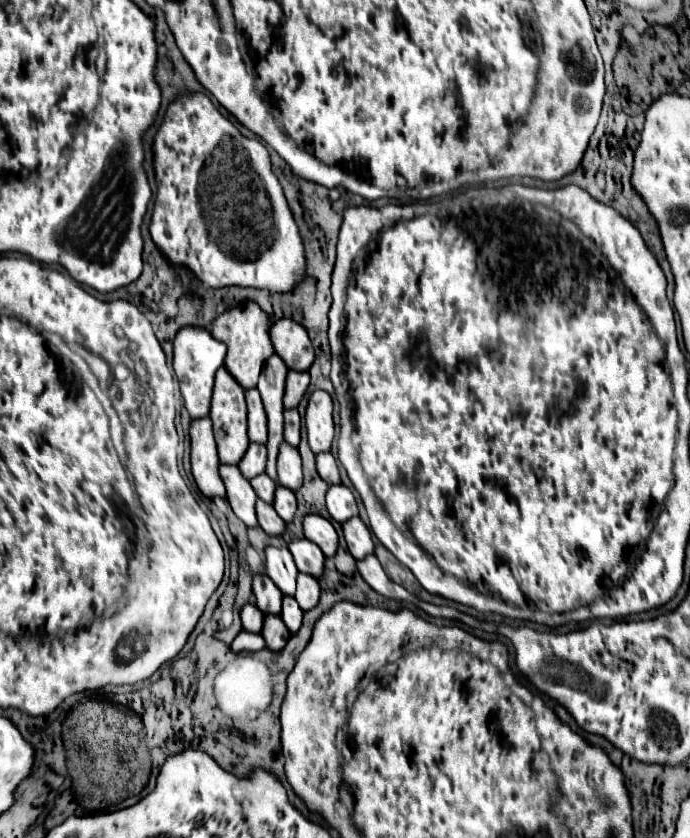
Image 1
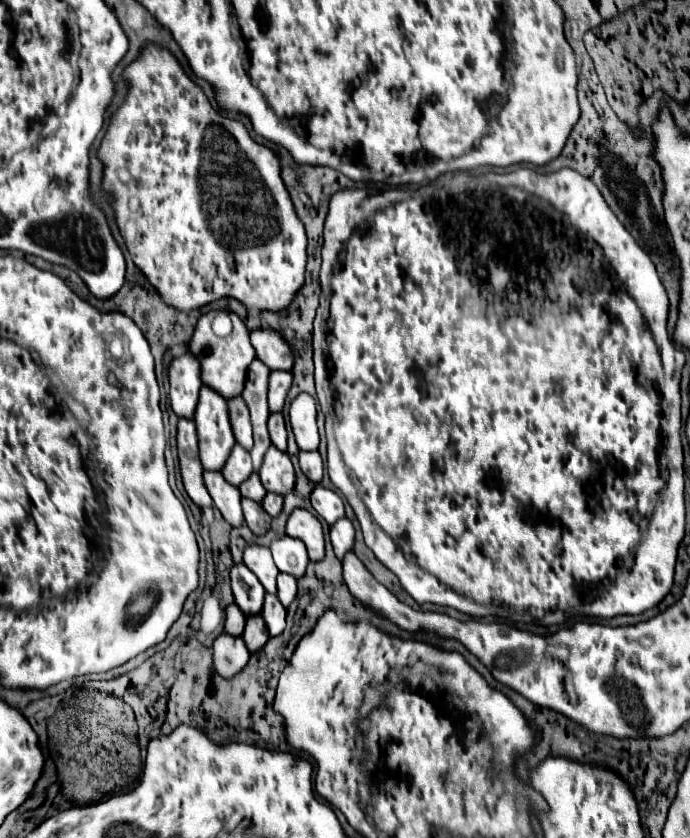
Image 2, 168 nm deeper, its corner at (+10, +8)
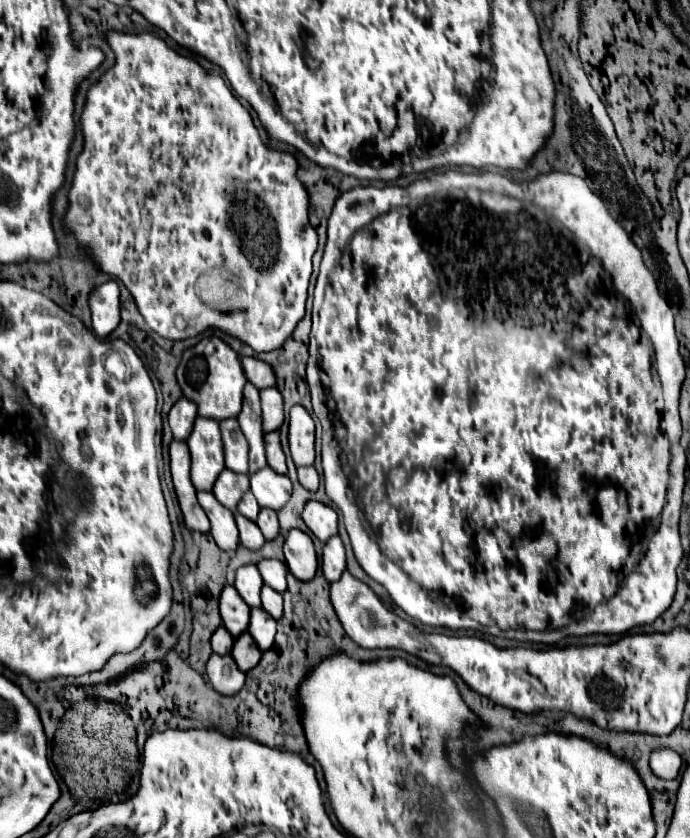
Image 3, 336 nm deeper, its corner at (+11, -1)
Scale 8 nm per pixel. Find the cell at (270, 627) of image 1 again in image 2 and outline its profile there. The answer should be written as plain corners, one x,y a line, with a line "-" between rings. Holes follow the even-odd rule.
261,616
247,618
247,624
245,624
241,638
245,640
245,646
251,654
259,652
265,646
265,642
269,640
269,634
267,634
267,628
265,628
265,622
261,620

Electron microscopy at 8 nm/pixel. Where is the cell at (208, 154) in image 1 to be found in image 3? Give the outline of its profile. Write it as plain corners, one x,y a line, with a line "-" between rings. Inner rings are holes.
112,33
108,37
114,53
116,53
116,65
88,91
86,109
82,113
82,129
86,137
86,149
78,157
78,167
74,175
74,183
70,189
72,207
70,213
66,213
66,227
70,227
78,241
84,245
90,245
94,251
96,261
100,263
102,271
118,277
124,281
124,285
130,289
140,313
144,315
150,329
160,333
168,339
188,339
198,333
202,333
208,327
222,329
230,333
232,337
248,343
254,351
272,351
278,349
294,331
298,321
304,317
306,307
306,293
308,283
312,275
312,255
318,245
318,235
308,223
308,197
304,185
296,179
296,159
290,153
280,153
270,149
262,143
258,129
254,127
254,121
250,113
240,105
240,101
232,95
232,91
226,87
224,79
220,75
206,73
196,61
186,59
178,53
174,53
160,37
154,37
150,33
144,35
128,35
128,33
-
224,265
224,269
232,269
238,277
244,277
244,285
248,285
248,295
260,295
260,309
242,309
242,311
228,311
220,313
218,309
208,307
200,297
196,297
196,277
204,273
204,269
214,269

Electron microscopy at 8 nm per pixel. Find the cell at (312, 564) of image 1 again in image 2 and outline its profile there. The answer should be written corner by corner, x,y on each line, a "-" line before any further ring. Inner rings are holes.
285,536
285,538
275,540
269,548
271,548
273,562
279,572
285,572
295,578
301,578
305,574
309,558
307,558
305,544
301,540

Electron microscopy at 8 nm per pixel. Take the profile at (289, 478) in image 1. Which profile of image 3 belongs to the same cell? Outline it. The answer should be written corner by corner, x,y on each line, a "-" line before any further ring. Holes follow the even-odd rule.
270,467
250,475
250,491
254,493
260,507
282,509
292,495
292,481
288,475
280,475

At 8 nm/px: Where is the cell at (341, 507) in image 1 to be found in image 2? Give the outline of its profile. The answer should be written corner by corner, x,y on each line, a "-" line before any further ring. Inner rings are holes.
315,486
315,490
311,492
311,506
315,508
315,512
331,526
335,524
339,518
345,516
345,508
343,508
343,500
337,496
337,492
327,490
323,486

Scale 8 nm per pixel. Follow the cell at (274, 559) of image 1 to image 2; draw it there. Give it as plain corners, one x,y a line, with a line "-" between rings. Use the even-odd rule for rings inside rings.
247,546
245,552
243,552
243,562
259,578
265,592
277,592
275,580
277,580
279,570
273,564
269,548
265,548
265,546

